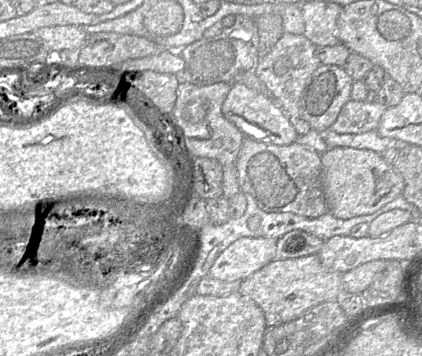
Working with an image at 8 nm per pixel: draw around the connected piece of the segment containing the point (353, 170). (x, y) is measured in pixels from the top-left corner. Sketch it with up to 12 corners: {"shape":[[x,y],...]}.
{"shape":[[329,147],[321,155],[328,212],[372,214],[402,195],[381,154]]}

